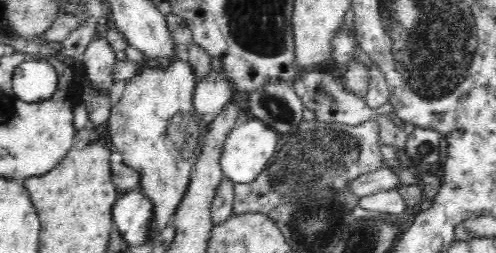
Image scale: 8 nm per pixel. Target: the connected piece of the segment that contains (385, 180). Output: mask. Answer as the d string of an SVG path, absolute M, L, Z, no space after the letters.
M380 167L376 171L370 171L356 177L349 183L350 192L356 198L363 198L373 193L394 190L399 187L399 176L395 171L387 167Z

